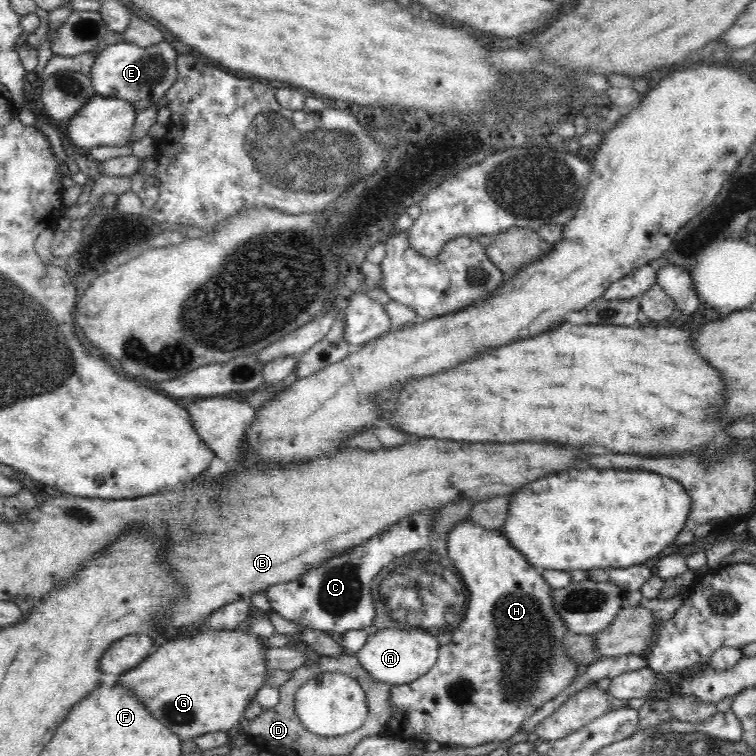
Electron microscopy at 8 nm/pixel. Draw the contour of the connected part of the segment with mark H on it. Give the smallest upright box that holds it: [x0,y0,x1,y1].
[387,518,578,747]

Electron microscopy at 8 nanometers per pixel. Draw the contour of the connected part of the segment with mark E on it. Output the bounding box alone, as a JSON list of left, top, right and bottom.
[91,41,176,103]

